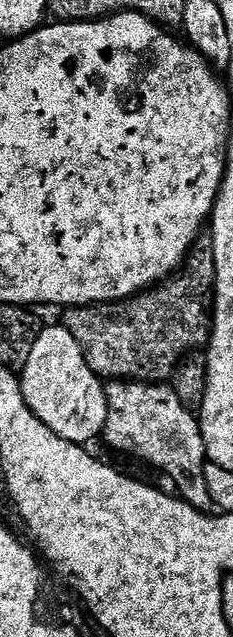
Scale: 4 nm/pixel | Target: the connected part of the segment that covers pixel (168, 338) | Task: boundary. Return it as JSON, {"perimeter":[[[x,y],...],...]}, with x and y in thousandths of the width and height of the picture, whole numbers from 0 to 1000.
{"perimeter":[[[820,400],[790,421],[725,438],[605,458],[571,469],[468,479],[300,482],[279,487],[275,515],[361,556],[365,571],[425,593],[511,592],[524,601],[712,601],[747,586],[764,565],[845,542],[880,543],[893,534],[888,471],[914,452],[910,411],[897,402]]]}

